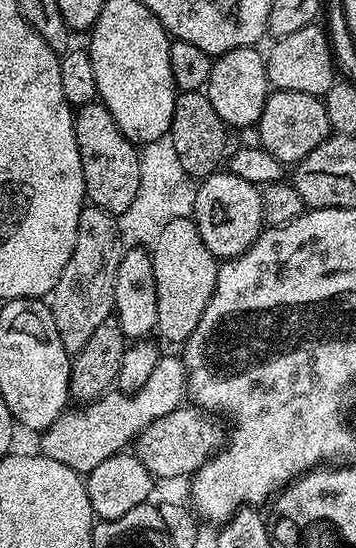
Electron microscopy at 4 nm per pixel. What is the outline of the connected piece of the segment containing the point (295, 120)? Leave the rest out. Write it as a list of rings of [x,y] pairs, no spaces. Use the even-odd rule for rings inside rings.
[[[273,90],[262,109],[262,117],[258,124],[258,132],[260,131],[258,143],[278,162],[295,165],[314,149],[318,149],[318,145],[322,145],[322,141],[328,138],[332,130],[332,125],[327,119],[325,100],[321,96],[297,91]]]

